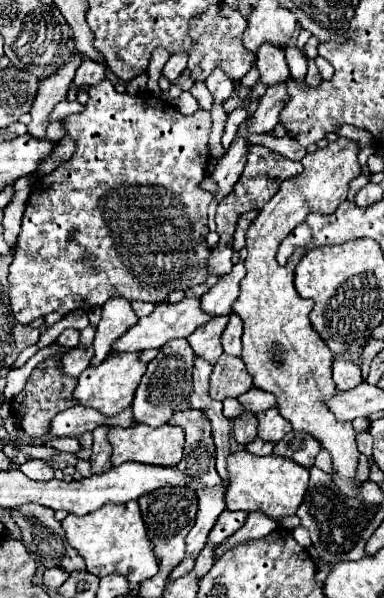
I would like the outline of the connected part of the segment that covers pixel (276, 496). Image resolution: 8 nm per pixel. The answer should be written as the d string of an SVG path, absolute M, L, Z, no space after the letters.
M236 451L228 455L228 477L230 487L226 491L226 507L230 511L264 511L268 517L280 521L288 515L294 515L298 505L304 499L308 487L308 469L284 457L256 457L248 451Z

